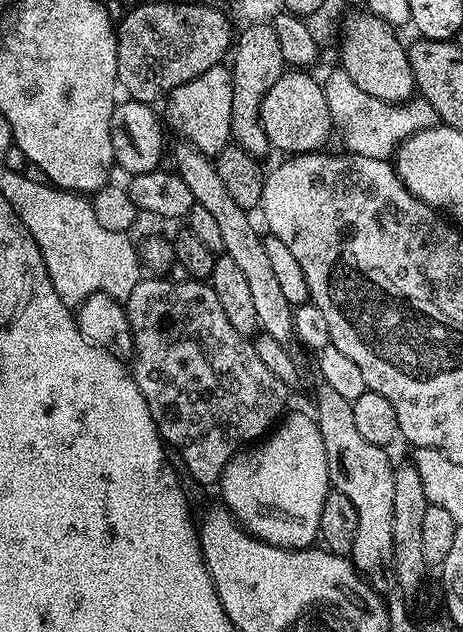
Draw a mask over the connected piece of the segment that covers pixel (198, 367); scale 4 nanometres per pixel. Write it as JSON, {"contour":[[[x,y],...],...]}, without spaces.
{"contour":[[[145,277],[124,300],[125,316],[133,334],[131,355],[137,358],[131,363],[131,370],[162,440],[177,450],[195,482],[216,484],[235,449],[260,440],[286,414],[287,388],[259,361],[252,342],[227,321],[227,313],[223,313],[223,305],[219,305],[212,286],[205,281],[184,282],[168,283],[165,279]]]}

